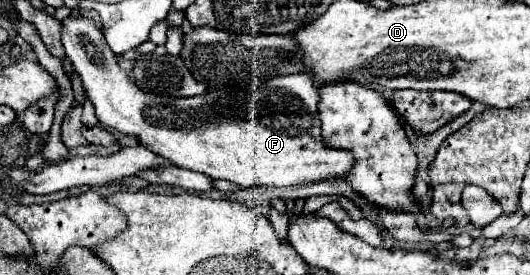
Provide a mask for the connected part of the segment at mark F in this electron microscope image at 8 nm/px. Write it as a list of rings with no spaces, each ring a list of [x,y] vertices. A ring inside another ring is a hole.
[[[65,18],[63,20],[63,46],[67,58],[73,62],[79,72],[89,100],[95,106],[97,118],[123,134],[137,136],[139,144],[159,154],[179,168],[197,170],[211,178],[221,178],[235,182],[239,186],[299,186],[313,184],[329,178],[343,178],[349,168],[353,168],[353,154],[349,150],[329,148],[321,140],[321,124],[317,114],[317,88],[309,74],[291,74],[275,76],[259,86],[215,90],[193,98],[159,98],[153,94],[141,92],[135,84],[129,82],[129,76],[119,68],[113,52],[103,42],[101,30],[93,24],[91,18]]]

